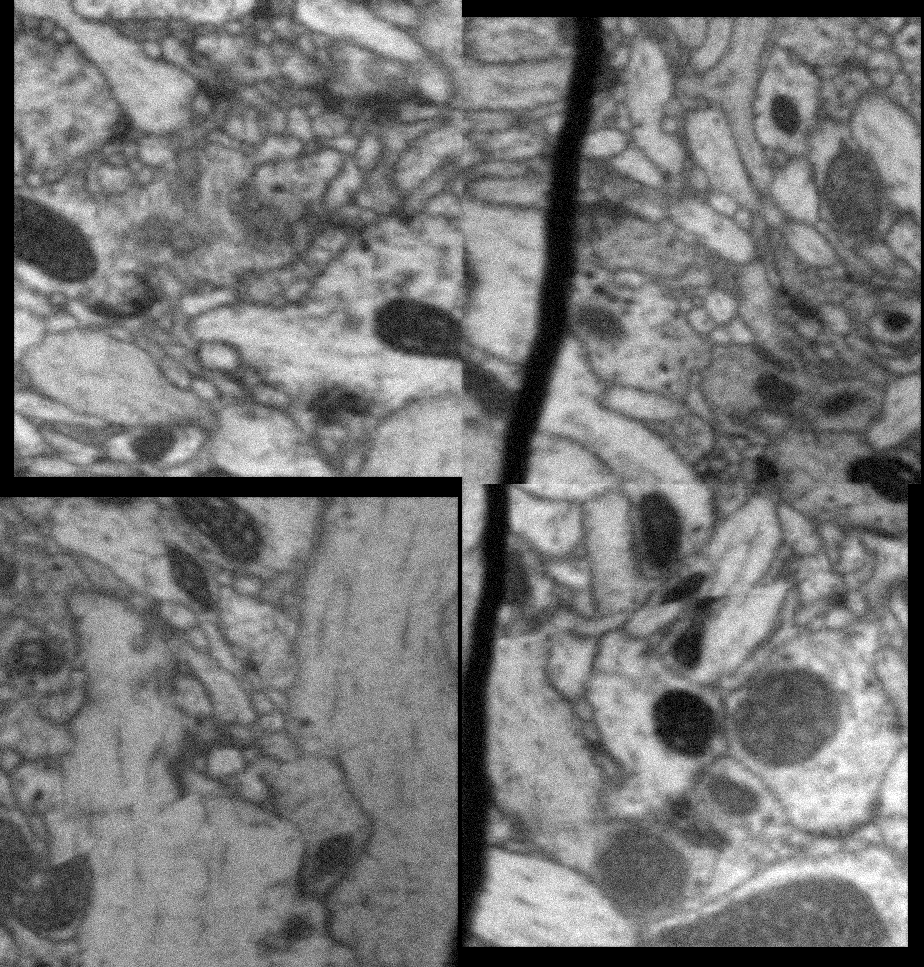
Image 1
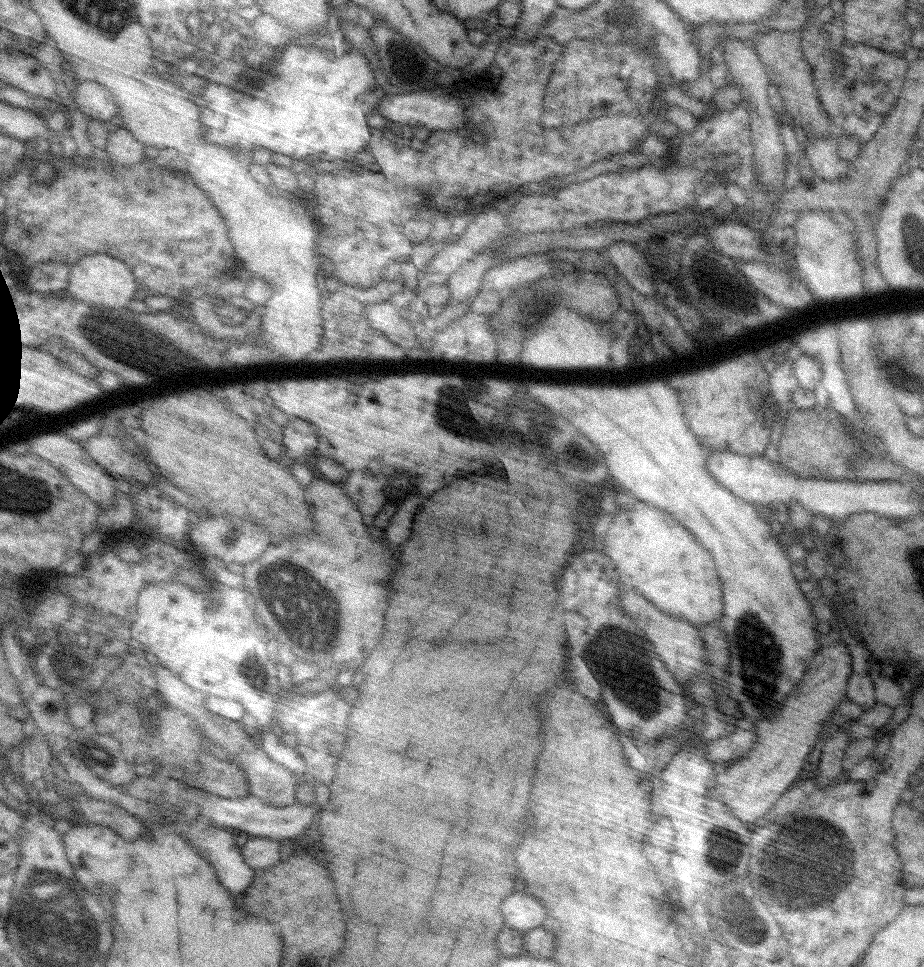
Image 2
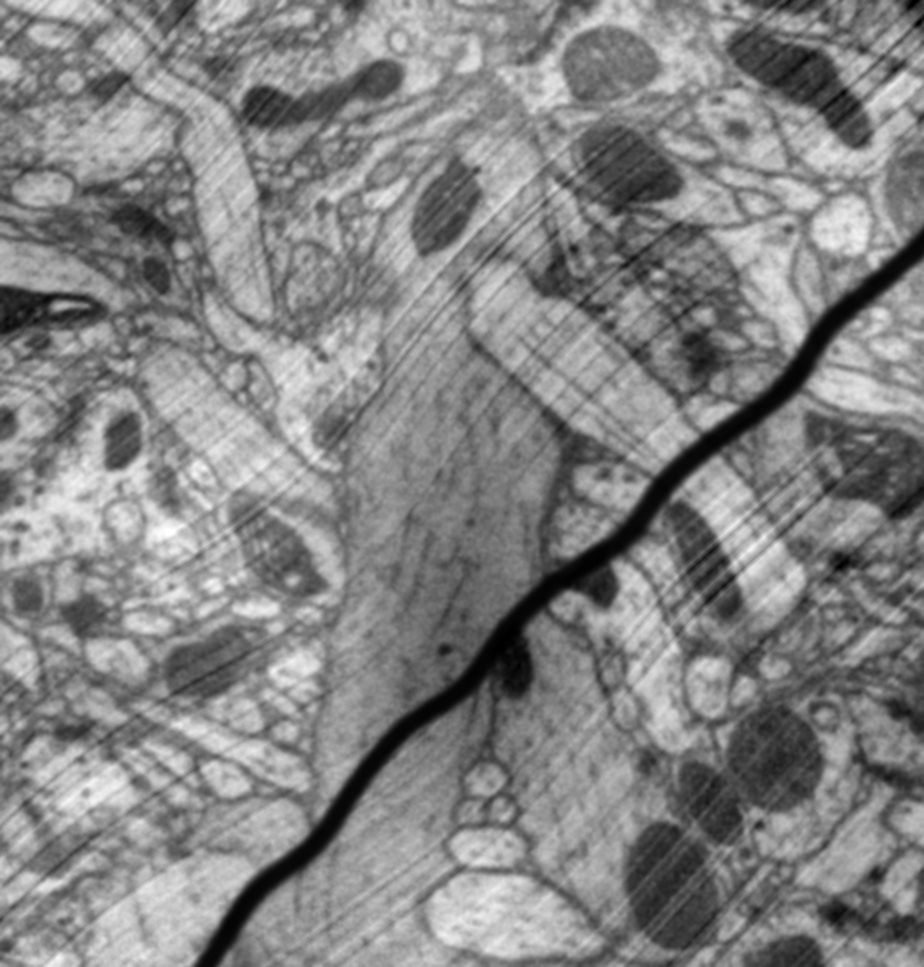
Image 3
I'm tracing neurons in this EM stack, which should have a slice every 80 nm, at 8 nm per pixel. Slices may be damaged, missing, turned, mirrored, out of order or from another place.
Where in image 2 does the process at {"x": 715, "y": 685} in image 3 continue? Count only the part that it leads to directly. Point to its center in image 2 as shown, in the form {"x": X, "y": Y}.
{"x": 749, "y": 787}

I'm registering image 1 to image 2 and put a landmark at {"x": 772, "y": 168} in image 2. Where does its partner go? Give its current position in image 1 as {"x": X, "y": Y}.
{"x": 652, "y": 74}

